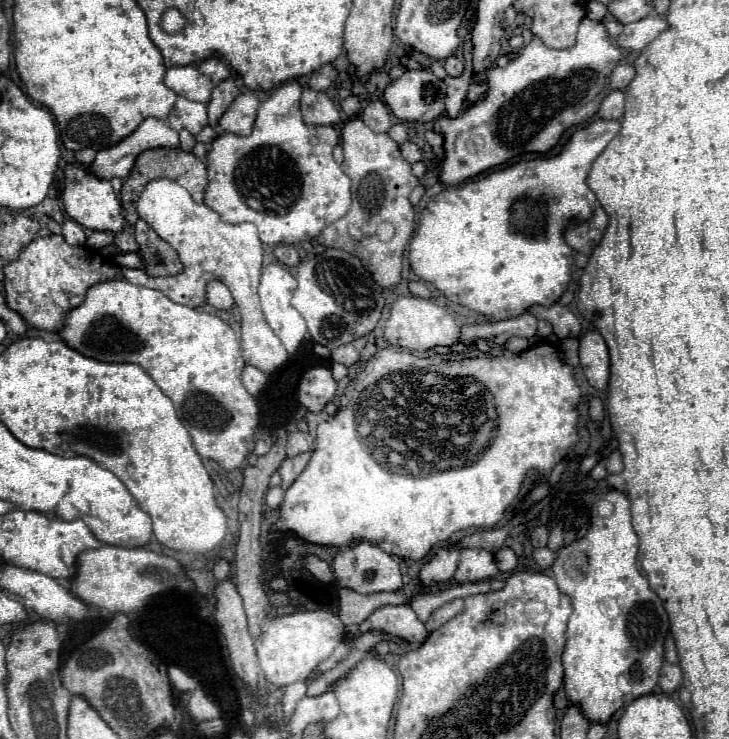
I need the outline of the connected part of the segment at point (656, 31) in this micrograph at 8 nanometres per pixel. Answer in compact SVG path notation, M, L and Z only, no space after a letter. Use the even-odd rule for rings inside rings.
M647 16L639 22L633 22L633 24L627 24L623 28L623 32L619 34L617 38L617 44L619 48L625 48L625 50L633 50L633 52L641 52L649 42L653 42L663 30L667 28L667 22L665 22L665 16Z

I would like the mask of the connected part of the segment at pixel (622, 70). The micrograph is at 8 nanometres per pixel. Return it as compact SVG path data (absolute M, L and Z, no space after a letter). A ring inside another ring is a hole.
M619 64L613 72L611 72L611 82L609 86L613 90L625 90L629 86L629 82L633 80L635 76L635 68L629 66L629 64Z

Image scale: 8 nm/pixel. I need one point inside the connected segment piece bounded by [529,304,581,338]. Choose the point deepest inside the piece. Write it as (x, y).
(564, 323)

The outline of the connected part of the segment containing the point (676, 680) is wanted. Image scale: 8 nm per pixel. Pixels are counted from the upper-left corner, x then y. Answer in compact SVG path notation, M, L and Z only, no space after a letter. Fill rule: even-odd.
M665 662L661 668L661 676L659 676L659 688L665 694L675 692L681 686L681 668L677 664L669 664Z

